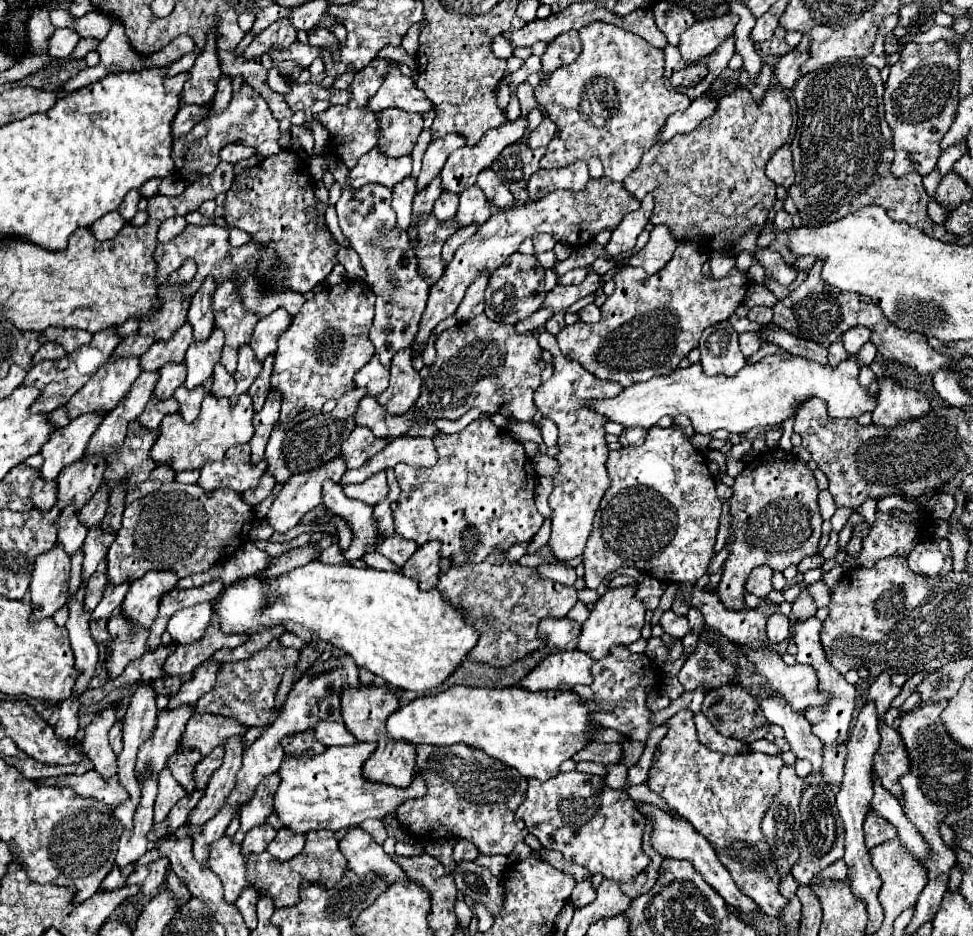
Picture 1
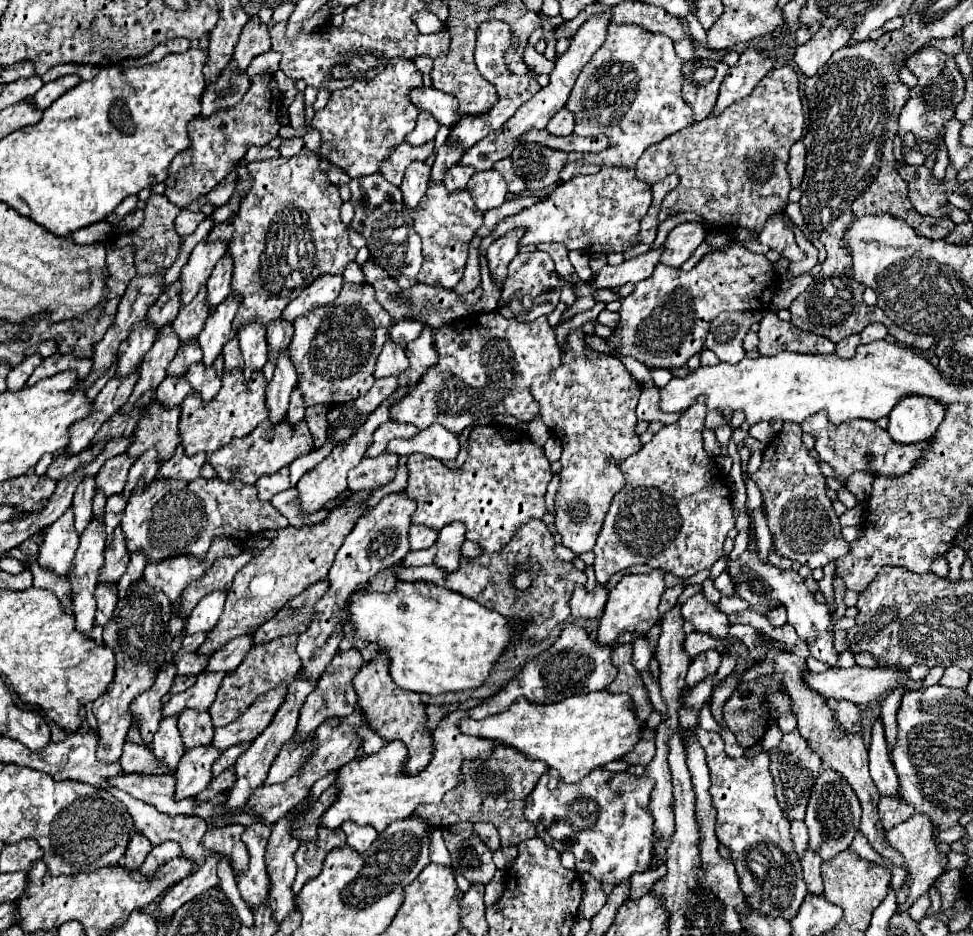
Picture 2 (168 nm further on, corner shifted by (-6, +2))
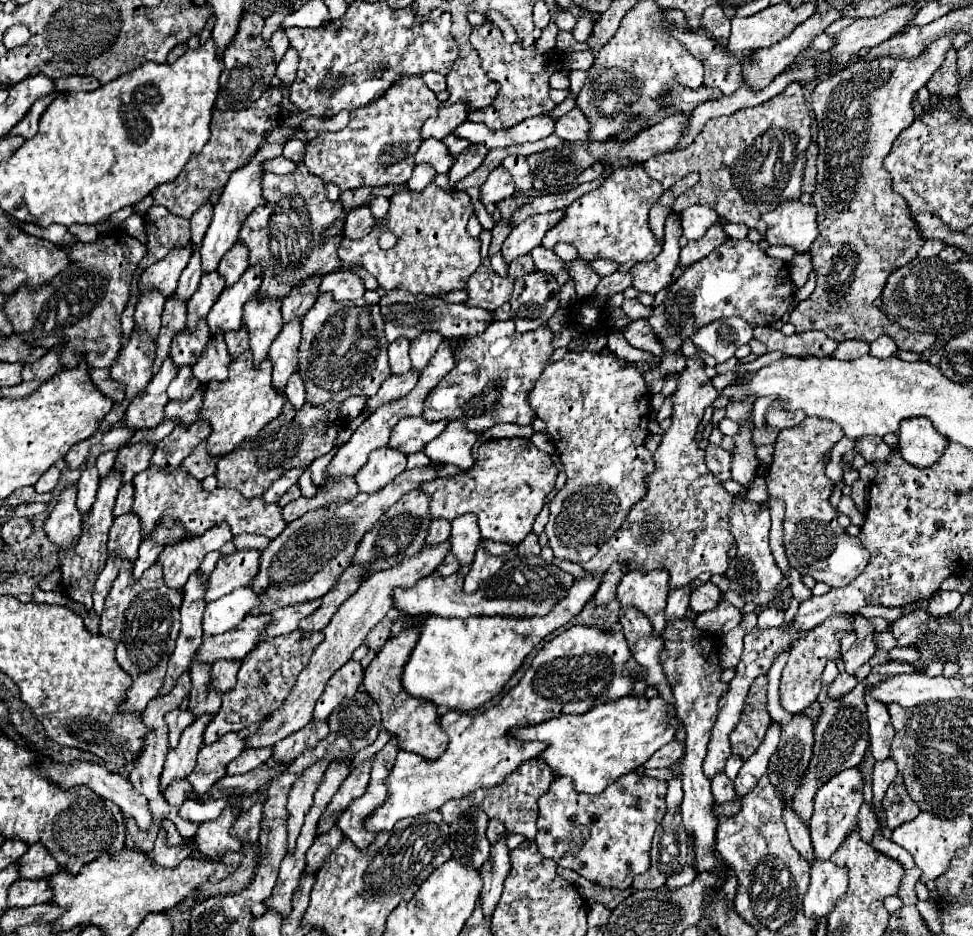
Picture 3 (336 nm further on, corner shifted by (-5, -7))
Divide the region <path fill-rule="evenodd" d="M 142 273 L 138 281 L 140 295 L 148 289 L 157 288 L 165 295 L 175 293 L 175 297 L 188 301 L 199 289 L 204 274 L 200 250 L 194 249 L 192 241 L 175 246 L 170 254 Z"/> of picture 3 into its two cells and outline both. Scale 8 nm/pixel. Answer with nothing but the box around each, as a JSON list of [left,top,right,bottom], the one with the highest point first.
[[138,241,194,295],[175,249,203,301]]

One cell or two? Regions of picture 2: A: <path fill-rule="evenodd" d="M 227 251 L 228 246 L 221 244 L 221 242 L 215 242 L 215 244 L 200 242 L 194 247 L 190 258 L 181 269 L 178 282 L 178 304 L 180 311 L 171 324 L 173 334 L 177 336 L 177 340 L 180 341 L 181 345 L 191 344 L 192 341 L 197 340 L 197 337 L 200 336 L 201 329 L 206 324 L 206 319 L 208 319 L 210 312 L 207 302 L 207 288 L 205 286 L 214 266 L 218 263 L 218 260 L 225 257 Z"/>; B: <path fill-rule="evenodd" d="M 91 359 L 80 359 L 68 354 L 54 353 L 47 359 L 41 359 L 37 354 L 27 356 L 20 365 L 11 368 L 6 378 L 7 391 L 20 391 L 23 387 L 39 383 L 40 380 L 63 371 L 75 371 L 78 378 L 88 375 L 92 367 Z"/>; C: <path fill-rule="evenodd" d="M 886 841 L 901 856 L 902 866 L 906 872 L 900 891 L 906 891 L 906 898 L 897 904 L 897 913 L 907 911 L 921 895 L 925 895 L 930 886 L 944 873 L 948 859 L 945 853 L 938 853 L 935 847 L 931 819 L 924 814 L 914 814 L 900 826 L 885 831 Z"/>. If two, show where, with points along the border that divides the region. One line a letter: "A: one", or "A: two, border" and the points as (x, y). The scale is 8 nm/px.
A: two, border (204, 287), (198, 291), (185, 307), (180, 309)
B: two, border (43, 359), (27, 378), (26, 385)
C: one

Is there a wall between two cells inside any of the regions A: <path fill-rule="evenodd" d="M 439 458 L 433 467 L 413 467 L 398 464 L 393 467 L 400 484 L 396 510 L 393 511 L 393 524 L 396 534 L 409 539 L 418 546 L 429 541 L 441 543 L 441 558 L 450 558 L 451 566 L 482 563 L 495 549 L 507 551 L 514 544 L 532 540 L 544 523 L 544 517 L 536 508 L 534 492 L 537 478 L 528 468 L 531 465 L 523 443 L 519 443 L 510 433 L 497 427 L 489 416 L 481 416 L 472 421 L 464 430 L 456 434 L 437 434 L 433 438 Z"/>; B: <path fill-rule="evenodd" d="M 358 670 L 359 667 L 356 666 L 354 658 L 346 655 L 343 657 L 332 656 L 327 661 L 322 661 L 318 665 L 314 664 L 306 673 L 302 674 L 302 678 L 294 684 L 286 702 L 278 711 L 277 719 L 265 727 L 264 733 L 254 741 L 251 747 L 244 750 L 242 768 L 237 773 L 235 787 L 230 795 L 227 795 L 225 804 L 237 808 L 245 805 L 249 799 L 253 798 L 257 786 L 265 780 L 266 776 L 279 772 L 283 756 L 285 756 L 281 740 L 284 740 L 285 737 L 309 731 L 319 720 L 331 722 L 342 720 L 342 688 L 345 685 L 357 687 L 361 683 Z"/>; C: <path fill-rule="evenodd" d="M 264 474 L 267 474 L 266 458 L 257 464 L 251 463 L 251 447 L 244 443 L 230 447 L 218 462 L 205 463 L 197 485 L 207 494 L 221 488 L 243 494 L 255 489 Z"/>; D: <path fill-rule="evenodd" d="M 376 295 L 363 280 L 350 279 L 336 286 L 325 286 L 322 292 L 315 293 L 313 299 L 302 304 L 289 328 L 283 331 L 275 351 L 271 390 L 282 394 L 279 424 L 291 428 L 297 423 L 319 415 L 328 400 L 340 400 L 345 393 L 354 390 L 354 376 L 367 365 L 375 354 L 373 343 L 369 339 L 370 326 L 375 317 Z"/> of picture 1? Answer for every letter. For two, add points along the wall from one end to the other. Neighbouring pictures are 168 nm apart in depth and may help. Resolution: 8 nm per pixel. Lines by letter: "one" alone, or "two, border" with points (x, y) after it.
A: one
B: one
C: one
D: one

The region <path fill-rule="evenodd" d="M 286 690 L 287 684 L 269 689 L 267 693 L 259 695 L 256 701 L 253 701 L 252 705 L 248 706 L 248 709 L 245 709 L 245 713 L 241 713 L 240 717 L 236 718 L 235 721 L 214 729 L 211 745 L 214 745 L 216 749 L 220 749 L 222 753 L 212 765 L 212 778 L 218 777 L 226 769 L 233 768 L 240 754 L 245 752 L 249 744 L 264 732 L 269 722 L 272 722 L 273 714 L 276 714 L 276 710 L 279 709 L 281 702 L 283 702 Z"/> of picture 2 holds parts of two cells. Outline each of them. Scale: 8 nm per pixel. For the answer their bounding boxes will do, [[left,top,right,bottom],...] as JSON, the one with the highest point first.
[[211,684,287,751],[212,743,249,778]]

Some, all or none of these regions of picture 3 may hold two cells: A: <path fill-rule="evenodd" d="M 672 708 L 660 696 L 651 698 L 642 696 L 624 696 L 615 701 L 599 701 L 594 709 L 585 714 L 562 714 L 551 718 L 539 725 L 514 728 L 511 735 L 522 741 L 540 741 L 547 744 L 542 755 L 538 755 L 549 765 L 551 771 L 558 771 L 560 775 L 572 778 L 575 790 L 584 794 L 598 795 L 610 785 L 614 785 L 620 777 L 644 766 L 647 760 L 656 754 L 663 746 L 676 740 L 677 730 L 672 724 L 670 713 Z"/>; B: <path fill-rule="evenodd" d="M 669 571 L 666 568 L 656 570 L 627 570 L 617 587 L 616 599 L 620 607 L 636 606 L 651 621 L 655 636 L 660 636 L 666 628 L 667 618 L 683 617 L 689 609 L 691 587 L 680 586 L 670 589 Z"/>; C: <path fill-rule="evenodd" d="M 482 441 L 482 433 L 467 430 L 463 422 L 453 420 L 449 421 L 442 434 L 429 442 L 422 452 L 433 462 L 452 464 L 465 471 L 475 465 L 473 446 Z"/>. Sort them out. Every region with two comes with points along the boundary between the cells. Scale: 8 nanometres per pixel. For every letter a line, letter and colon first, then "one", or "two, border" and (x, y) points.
A: one
B: two, border (670, 589), (663, 611), (667, 617)
C: one

